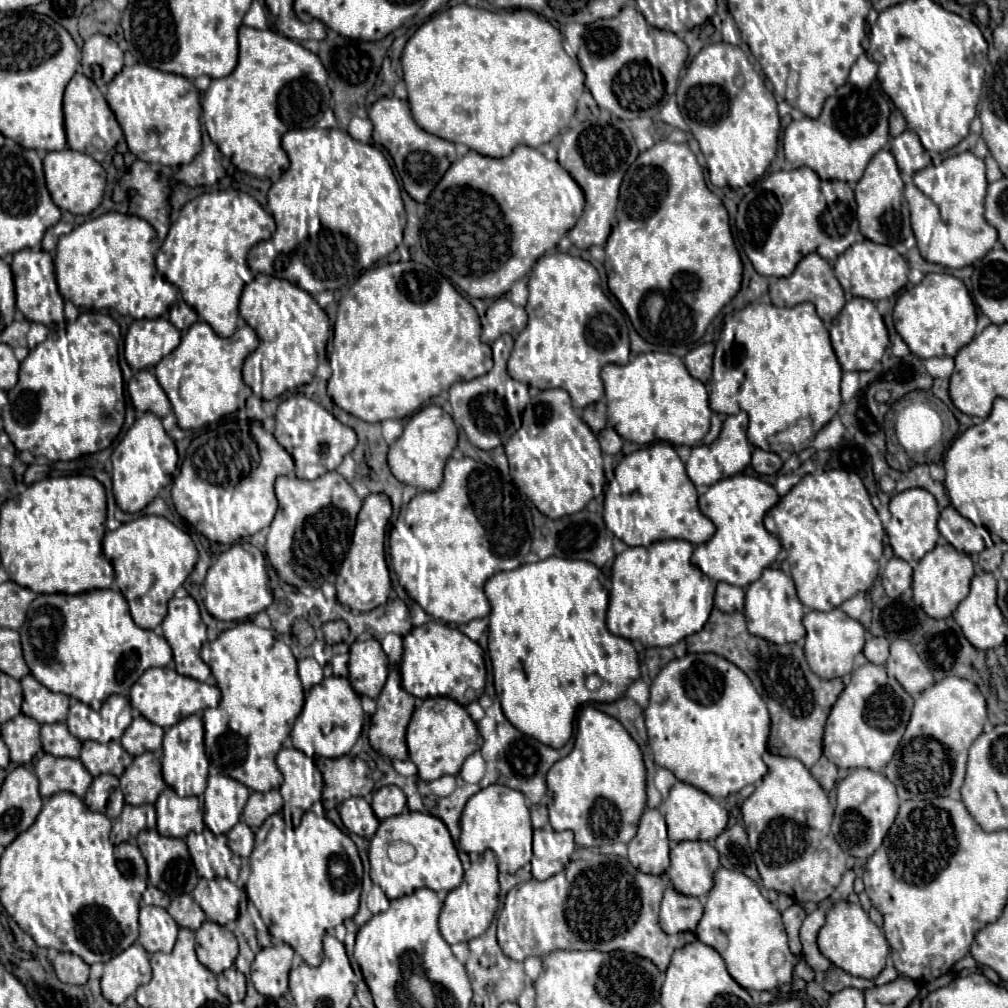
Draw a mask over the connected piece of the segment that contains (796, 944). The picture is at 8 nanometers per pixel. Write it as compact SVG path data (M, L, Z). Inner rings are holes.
M792 904L788 910L782 912L782 922L784 922L786 934L788 934L788 946L790 946L790 952L794 952L794 956L800 956L800 952L802 952L798 930L800 930L800 924L802 924L804 916L806 914L798 904Z

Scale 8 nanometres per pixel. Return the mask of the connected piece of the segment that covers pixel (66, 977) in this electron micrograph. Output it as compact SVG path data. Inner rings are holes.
M60 952L52 964L54 964L56 976L64 984L76 984L76 986L86 984L90 966L80 956L74 956L72 952Z

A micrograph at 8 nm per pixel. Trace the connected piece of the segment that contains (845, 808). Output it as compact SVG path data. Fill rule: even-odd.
M858 768L852 774L848 774L838 786L836 796L836 810L834 810L834 822L832 832L836 836L836 842L840 848L854 856L854 858L868 858L880 844L886 832L890 830L896 814L898 814L898 796L894 784L886 780L882 772L874 772L868 768Z

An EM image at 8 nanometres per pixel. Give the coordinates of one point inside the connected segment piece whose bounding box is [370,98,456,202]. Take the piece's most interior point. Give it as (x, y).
(421, 159)

